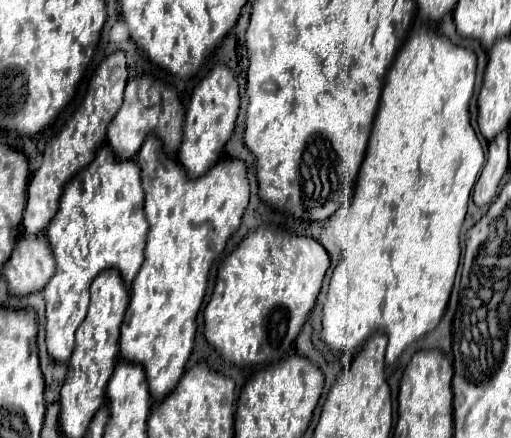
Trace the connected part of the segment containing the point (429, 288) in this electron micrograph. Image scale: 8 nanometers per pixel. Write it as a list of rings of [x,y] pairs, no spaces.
[[[418,26],[410,30],[410,36],[406,38],[406,42],[402,44],[402,48],[398,50],[386,80],[384,80],[384,88],[382,88],[382,96],[380,96],[380,104],[378,104],[378,112],[374,118],[374,126],[370,132],[370,140],[368,140],[368,148],[366,148],[366,156],[364,162],[360,166],[358,178],[356,178],[356,188],[354,188],[354,196],[350,206],[346,208],[346,220],[342,222],[340,232],[336,234],[336,244],[340,248],[340,262],[330,278],[328,284],[328,294],[326,294],[326,302],[324,302],[324,310],[322,310],[322,340],[330,346],[330,348],[338,348],[338,350],[358,350],[366,338],[376,332],[376,330],[384,330],[388,334],[388,348],[386,348],[386,364],[392,366],[394,360],[402,354],[402,350],[412,344],[414,340],[422,338],[424,334],[428,334],[430,330],[436,328],[436,324],[440,322],[446,304],[448,304],[448,296],[454,284],[454,276],[458,270],[458,262],[460,262],[460,228],[466,216],[466,206],[468,206],[468,198],[470,192],[478,180],[478,174],[484,166],[484,150],[476,138],[474,128],[470,126],[470,112],[468,112],[468,104],[474,92],[474,78],[476,78],[476,56],[472,50],[462,48],[452,44],[448,38],[444,38],[436,28],[432,26]]]

